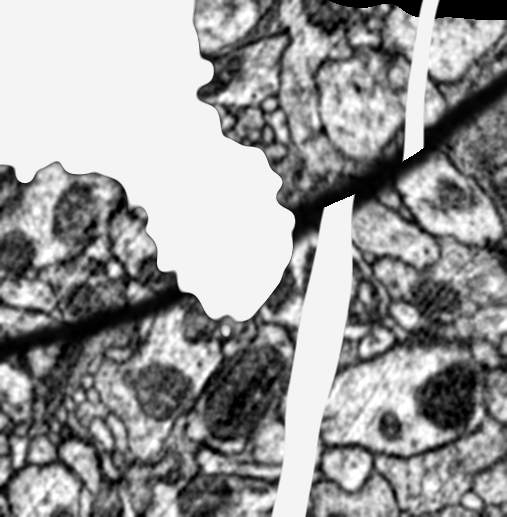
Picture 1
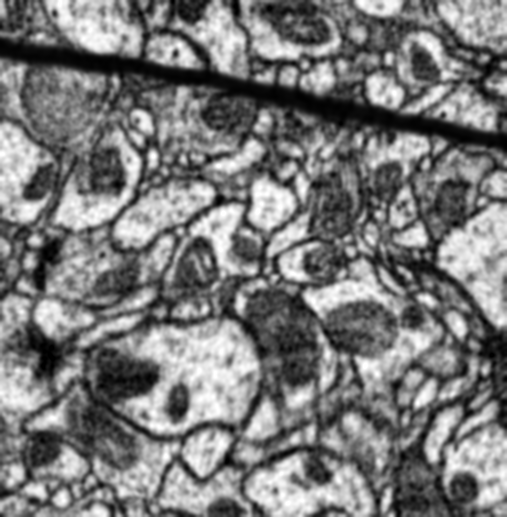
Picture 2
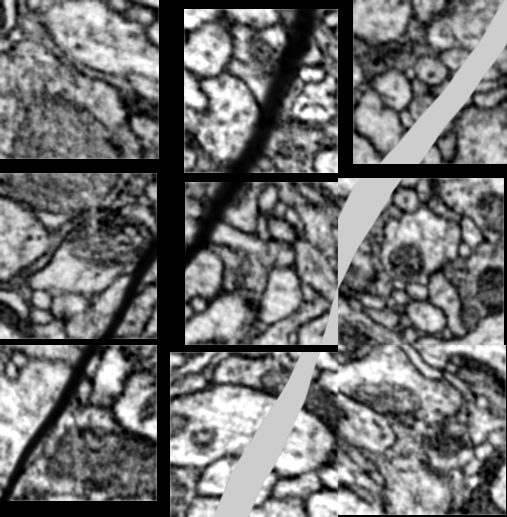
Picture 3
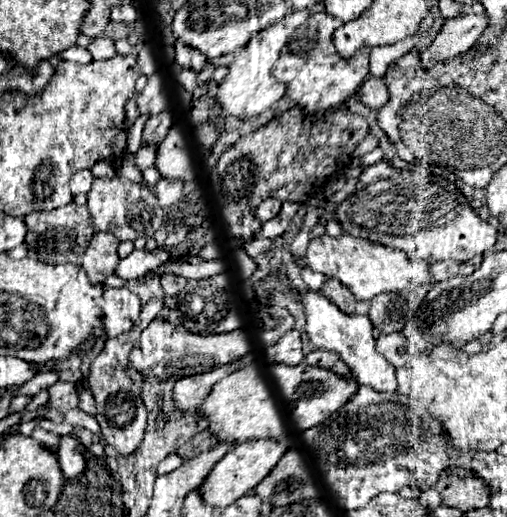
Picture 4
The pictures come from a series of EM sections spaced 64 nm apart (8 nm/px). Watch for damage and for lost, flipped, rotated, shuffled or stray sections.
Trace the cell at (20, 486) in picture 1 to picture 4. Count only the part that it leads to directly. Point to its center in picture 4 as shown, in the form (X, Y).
(19, 480)

